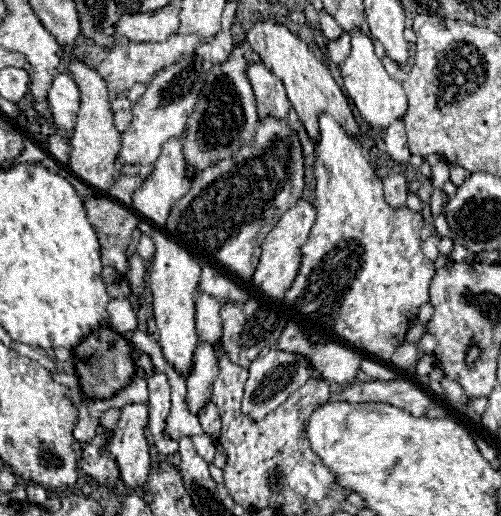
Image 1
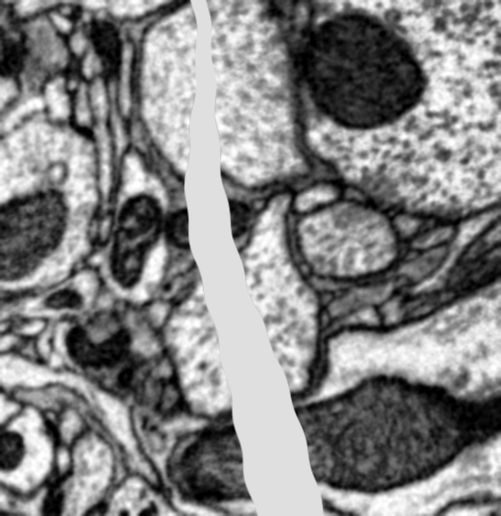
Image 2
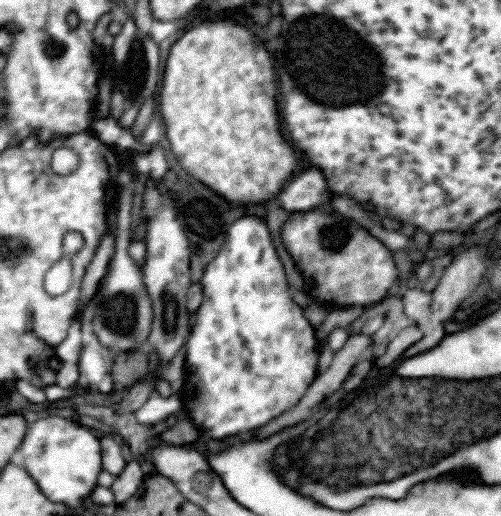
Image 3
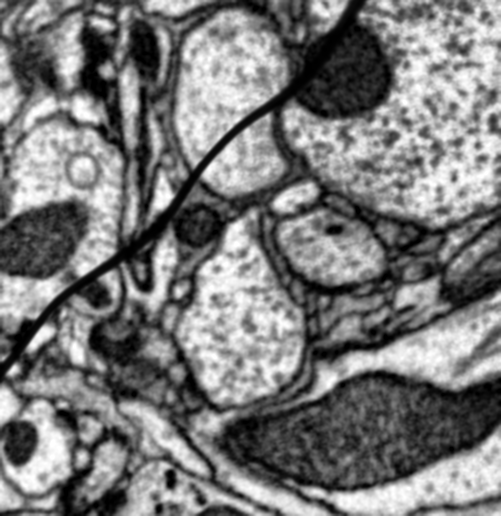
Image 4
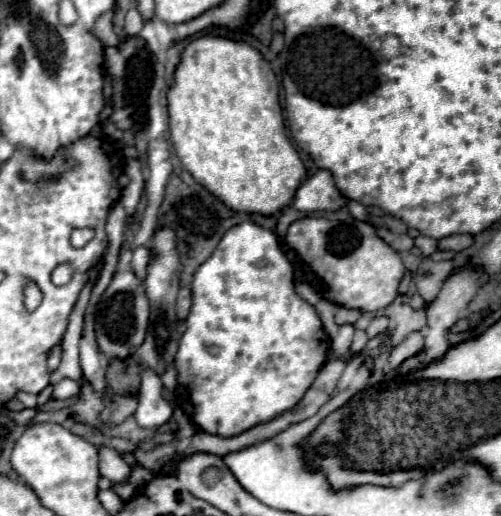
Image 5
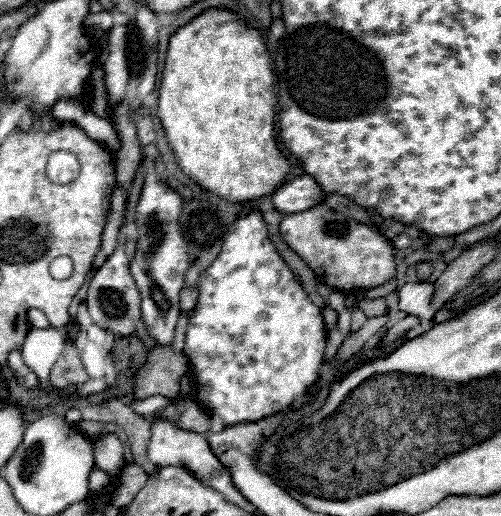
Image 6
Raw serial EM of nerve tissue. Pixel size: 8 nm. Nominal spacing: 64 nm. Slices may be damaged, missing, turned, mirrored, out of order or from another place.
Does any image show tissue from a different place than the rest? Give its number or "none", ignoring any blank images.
1

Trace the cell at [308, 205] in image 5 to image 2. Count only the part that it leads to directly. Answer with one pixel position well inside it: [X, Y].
[317, 196]

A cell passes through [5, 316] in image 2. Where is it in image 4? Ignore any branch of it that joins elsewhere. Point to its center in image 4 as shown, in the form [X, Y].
[97, 290]

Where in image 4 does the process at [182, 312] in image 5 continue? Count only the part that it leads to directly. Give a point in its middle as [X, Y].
[181, 289]

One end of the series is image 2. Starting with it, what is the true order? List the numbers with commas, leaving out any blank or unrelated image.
2, 4, 6, 3, 5

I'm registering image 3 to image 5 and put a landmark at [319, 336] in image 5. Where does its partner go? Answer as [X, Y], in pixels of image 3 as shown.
[314, 345]

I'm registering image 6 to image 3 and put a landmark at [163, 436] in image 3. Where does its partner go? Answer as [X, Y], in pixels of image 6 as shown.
[172, 430]

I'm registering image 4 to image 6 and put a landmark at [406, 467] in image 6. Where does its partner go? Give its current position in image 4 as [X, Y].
[397, 464]

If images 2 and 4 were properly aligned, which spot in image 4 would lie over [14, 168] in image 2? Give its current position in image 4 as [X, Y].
[41, 162]

